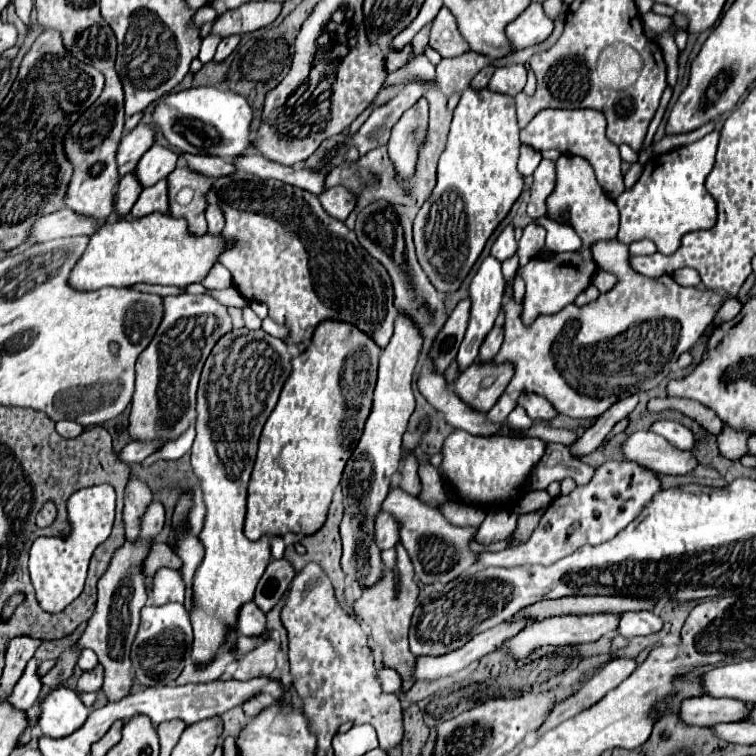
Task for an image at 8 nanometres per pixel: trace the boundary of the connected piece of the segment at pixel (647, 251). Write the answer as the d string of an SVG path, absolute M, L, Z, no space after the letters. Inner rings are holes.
M640 239L630 245L630 255L652 255L656 253L656 245L650 239Z

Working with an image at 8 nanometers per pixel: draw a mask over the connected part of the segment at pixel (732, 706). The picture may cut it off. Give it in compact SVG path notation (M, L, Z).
M704 695L700 699L686 699L682 703L680 715L686 725L718 725L718 723L734 723L746 721L752 711L752 703L740 699L718 699Z

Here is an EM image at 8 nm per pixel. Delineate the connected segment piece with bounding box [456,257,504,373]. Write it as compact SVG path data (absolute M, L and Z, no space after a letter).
M486 257L476 273L476 277L470 283L470 299L472 299L472 313L470 313L470 323L468 323L468 331L466 337L460 345L460 351L456 355L456 363L458 363L458 371L462 373L466 367L470 367L480 351L482 341L486 339L486 335L490 333L490 329L494 327L494 321L500 313L502 307L502 299L504 299L504 277L502 277L502 269L500 263L494 257Z

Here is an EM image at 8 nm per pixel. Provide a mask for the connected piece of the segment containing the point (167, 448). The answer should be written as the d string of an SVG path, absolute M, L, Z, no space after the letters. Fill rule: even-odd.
M192 424L179 438L174 442L167 443L161 451L148 456L142 463L142 467L149 467L152 463L160 460L176 460L188 453L193 445L196 436L195 425Z

